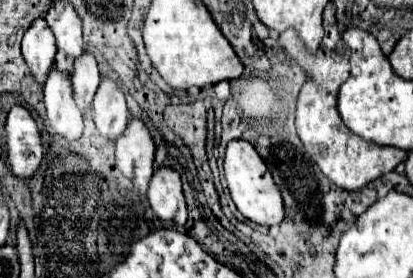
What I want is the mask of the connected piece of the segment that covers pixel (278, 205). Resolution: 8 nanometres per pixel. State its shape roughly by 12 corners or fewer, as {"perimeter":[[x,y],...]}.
{"perimeter":[[246,140],[228,142],[224,176],[238,212],[284,218],[278,186]]}

